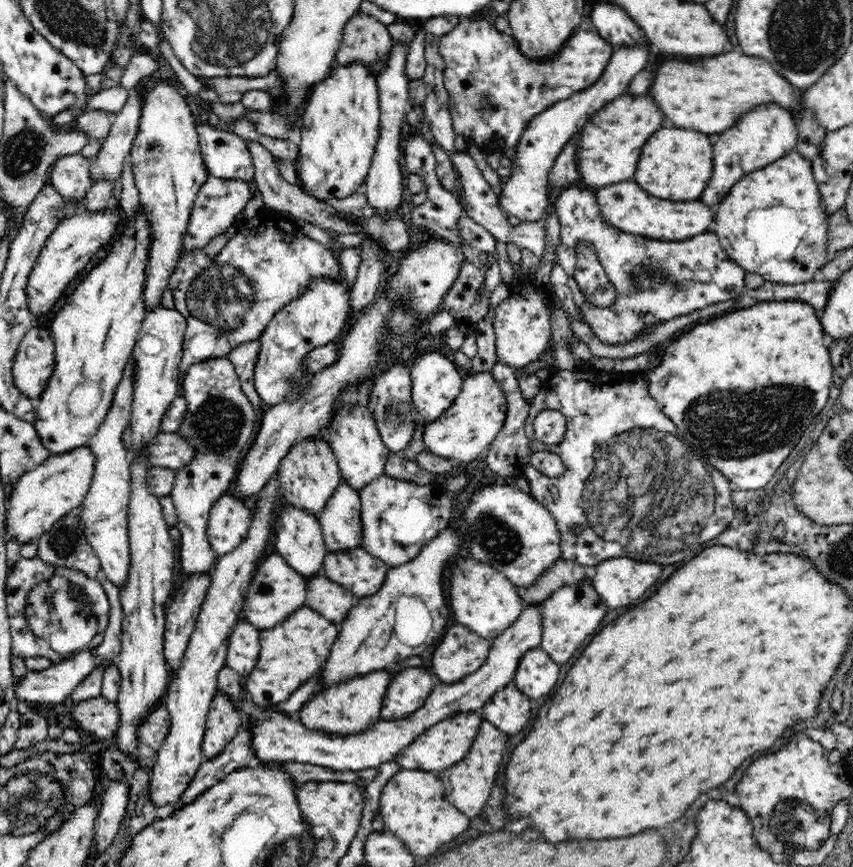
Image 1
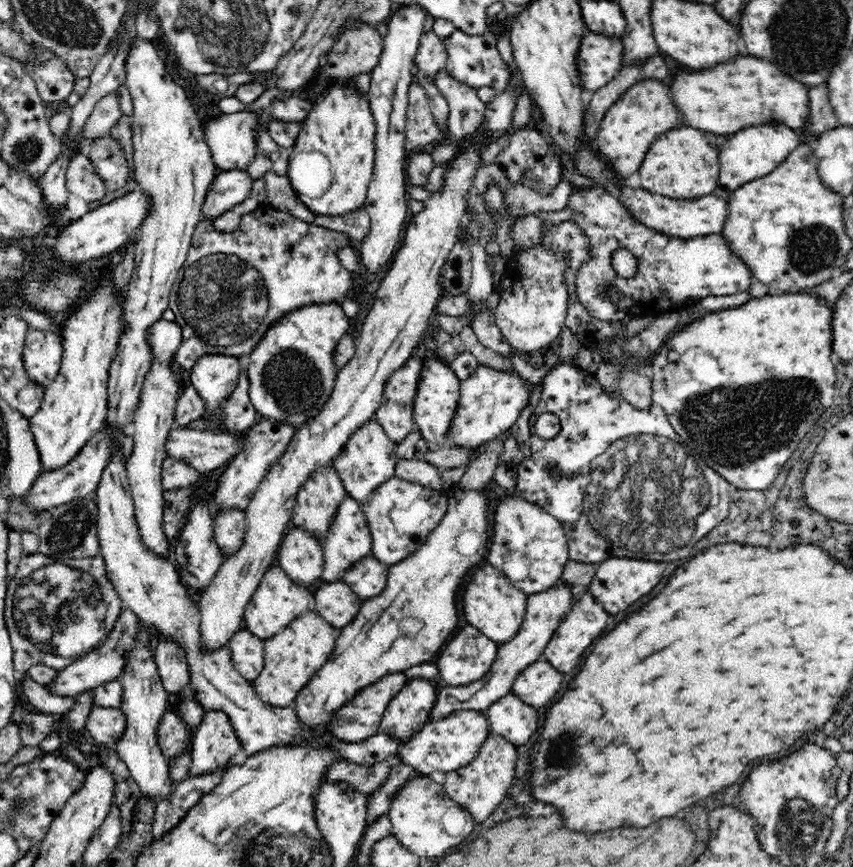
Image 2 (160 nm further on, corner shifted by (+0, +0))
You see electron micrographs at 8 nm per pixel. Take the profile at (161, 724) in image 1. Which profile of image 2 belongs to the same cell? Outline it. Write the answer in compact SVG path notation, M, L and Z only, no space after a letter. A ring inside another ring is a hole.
M170 710L163 714L155 738L158 739L162 753L168 759L179 755L186 745L190 745L192 748L192 736L189 734L189 730L183 726L182 718L179 718L178 713Z

